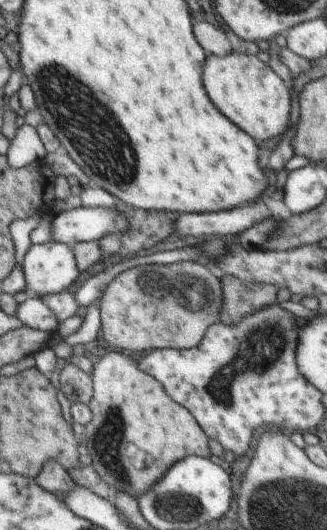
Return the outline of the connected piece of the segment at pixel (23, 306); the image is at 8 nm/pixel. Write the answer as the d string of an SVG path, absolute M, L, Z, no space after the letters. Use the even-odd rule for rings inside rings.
M29 295L25 302L18 304L16 319L25 327L42 332L57 332L60 324L51 308L33 295Z

